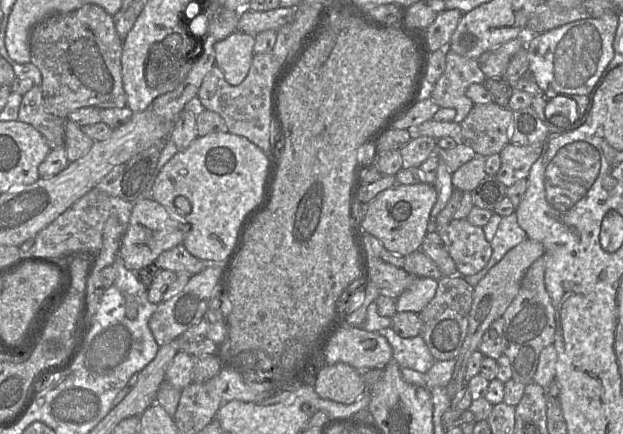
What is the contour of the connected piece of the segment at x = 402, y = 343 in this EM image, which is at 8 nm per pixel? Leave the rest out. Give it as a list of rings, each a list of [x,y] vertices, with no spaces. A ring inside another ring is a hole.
[[[391,327],[377,331],[392,347],[393,360],[400,366],[427,373],[436,362],[421,335],[402,338]]]

